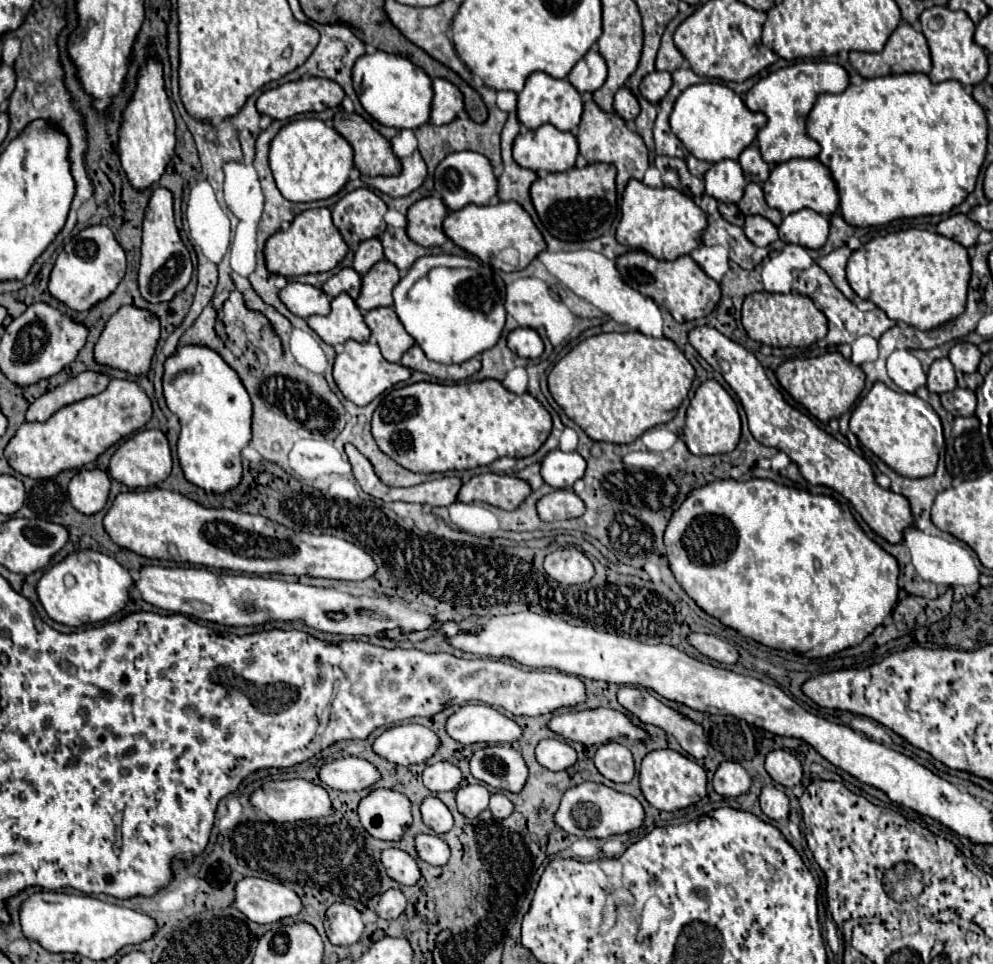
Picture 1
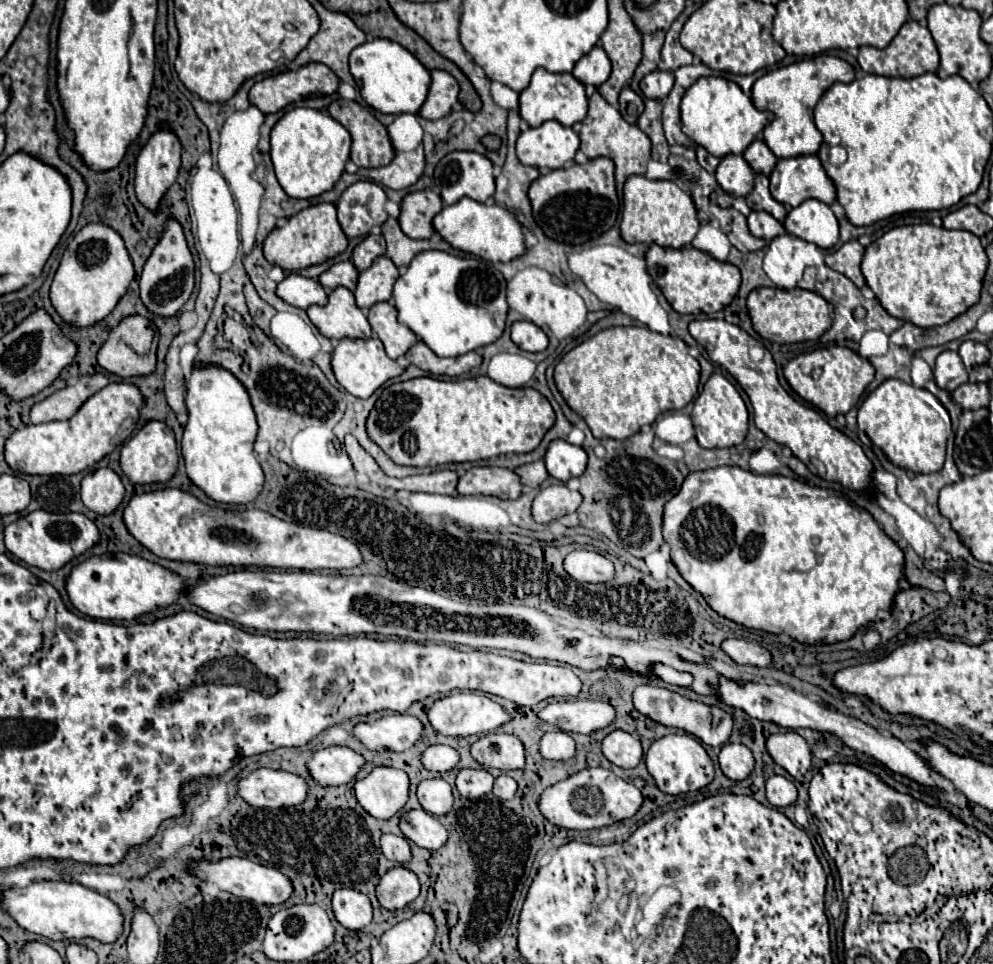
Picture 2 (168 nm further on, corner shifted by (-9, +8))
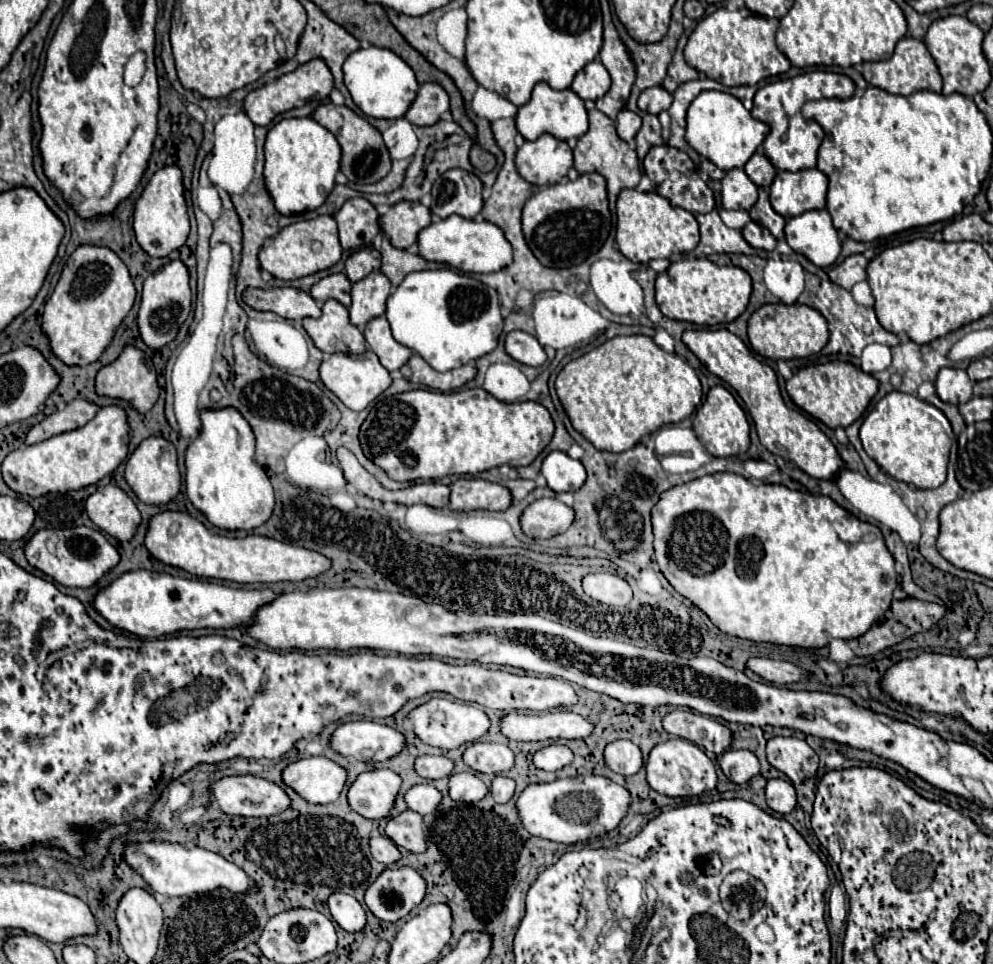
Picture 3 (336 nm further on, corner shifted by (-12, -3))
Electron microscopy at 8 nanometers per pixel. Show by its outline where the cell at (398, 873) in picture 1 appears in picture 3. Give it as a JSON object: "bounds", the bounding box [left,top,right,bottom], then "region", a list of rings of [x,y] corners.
{"bounds":[371,835,401,867],"region":[[[381,835],[371,837],[371,853],[379,863],[387,867],[395,865],[401,859],[401,851],[397,849],[397,845],[389,837],[381,837]]]}

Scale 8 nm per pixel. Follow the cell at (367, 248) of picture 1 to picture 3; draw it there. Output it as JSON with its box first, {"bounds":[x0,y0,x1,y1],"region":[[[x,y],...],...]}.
{"bounds":[345,247,381,283],"region":[[[365,247],[365,249],[357,251],[357,253],[353,253],[345,263],[347,277],[353,283],[361,281],[371,271],[379,271],[379,267],[381,267],[381,253],[377,249],[373,249],[373,247]]]}

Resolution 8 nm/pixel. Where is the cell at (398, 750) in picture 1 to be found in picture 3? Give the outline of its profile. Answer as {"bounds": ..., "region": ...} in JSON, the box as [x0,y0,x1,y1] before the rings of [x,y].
{"bounds":[331,721,405,761],"region":[[[351,721],[335,729],[331,747],[357,761],[385,761],[405,749],[405,735],[375,721]]]}

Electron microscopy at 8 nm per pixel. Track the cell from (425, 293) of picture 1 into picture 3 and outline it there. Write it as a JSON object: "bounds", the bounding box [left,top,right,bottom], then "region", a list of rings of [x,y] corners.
{"bounds":[385,267,503,371],"region":[[[447,267],[409,273],[389,295],[385,317],[393,337],[419,353],[437,371],[449,371],[487,355],[497,347],[503,331],[497,291]]]}

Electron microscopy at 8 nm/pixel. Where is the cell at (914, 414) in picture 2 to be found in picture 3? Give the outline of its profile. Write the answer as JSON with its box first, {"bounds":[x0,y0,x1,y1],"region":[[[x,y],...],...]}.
{"bounds":[859,391,955,489],"region":[[[901,391],[887,393],[865,417],[859,429],[863,449],[893,479],[919,489],[933,489],[945,481],[955,435],[944,413],[929,403]]]}

